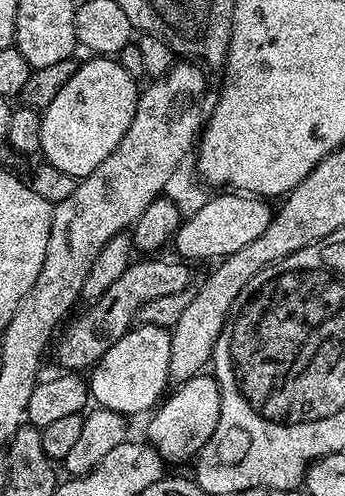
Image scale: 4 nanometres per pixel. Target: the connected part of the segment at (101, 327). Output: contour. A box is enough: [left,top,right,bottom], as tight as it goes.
[55,256,190,372]

